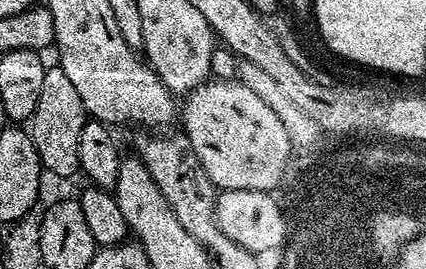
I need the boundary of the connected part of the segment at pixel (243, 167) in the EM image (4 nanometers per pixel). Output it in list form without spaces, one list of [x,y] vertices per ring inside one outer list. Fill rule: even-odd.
[[[215,78],[185,96],[180,124],[189,150],[204,165],[204,173],[222,191],[248,189],[273,192],[282,183],[286,166],[292,163],[292,144],[280,117],[241,81]]]

